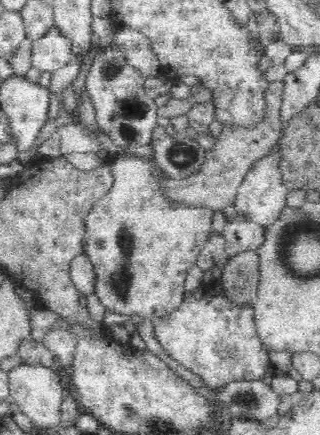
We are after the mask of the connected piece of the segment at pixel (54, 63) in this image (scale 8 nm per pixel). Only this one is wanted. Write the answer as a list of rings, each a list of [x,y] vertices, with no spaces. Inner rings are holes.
[[[55,26],[38,41],[32,43],[31,65],[39,71],[57,71],[72,59],[71,47]]]

